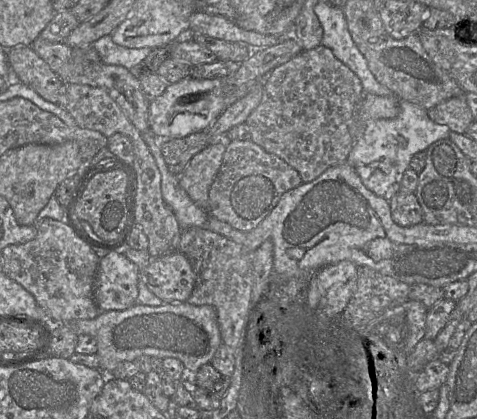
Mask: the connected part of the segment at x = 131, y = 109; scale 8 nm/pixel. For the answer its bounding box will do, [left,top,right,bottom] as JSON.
[31,37,150,133]

